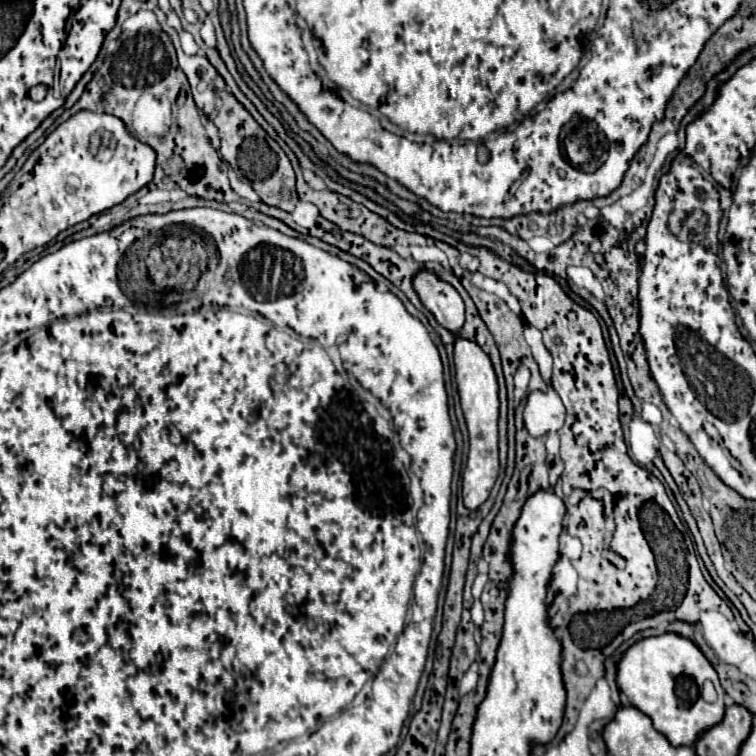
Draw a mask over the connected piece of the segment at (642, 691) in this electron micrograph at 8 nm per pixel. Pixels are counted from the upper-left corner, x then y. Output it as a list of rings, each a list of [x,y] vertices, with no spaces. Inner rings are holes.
[[[673,632],[641,638],[629,646],[617,664],[617,684],[621,692],[627,694],[629,702],[647,714],[653,720],[653,726],[667,736],[673,746],[693,744],[701,730],[709,730],[709,726],[721,722],[721,714],[725,714],[725,692],[717,672],[695,642]],[[705,680],[711,680],[719,694],[713,704],[705,702],[701,694]]]

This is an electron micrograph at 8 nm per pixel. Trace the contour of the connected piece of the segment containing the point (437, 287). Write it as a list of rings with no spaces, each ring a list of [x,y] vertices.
[[[421,272],[413,280],[413,286],[423,302],[423,306],[435,316],[435,320],[448,329],[465,324],[465,306],[461,296],[453,286],[439,280],[431,272]]]

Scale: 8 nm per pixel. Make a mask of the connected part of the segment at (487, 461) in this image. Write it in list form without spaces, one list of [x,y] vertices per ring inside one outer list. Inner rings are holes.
[[[455,338],[455,380],[461,396],[461,408],[467,420],[469,428],[469,460],[467,468],[463,472],[463,504],[471,510],[479,508],[487,498],[489,492],[499,476],[499,432],[497,432],[497,420],[499,420],[499,386],[497,376],[491,364],[491,358],[483,352],[483,348],[467,338]]]

